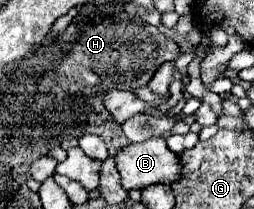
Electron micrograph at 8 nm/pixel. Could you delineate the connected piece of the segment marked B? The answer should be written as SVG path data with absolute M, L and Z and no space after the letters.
M164 137L128 145L114 159L126 191L144 189L156 183L170 185L182 177L182 163L178 155L168 149Z

